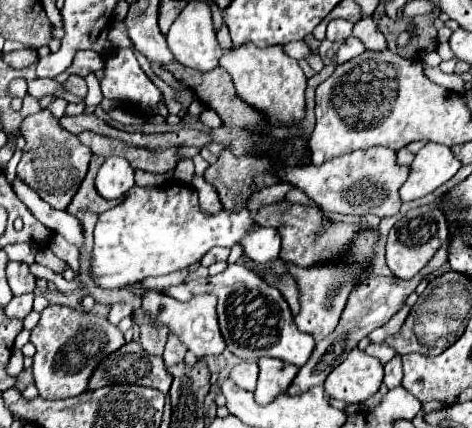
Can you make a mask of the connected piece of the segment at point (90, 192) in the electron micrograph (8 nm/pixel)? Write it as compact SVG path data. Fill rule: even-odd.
M92 155L92 161L90 161L90 169L82 181L82 185L78 187L78 193L74 195L74 201L70 201L70 209L66 209L70 215L76 215L78 211L92 211L92 213L102 213L102 211L108 211L112 209L114 205L122 203L122 199L114 199L114 201L108 201L108 199L102 199L98 193L96 193L96 187L94 187L94 177L96 177L96 171L100 169L102 165L102 157L98 155Z

